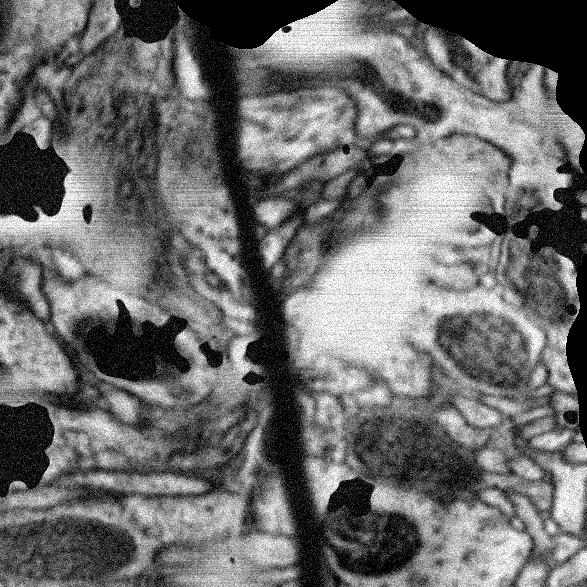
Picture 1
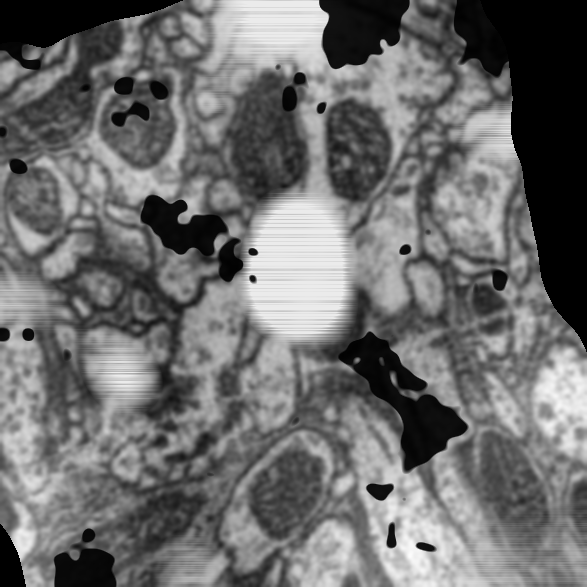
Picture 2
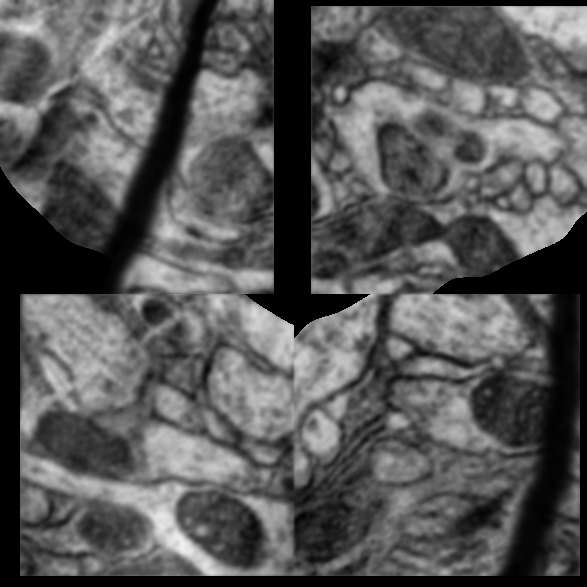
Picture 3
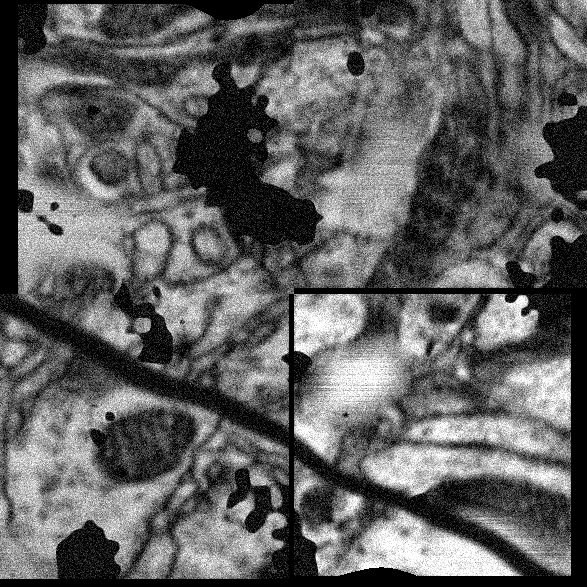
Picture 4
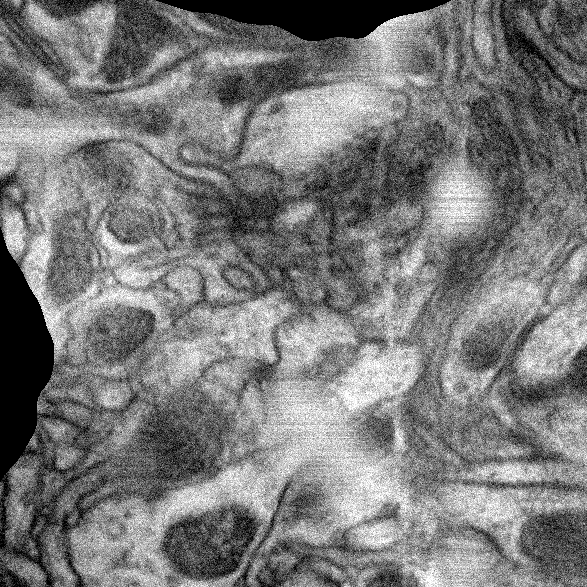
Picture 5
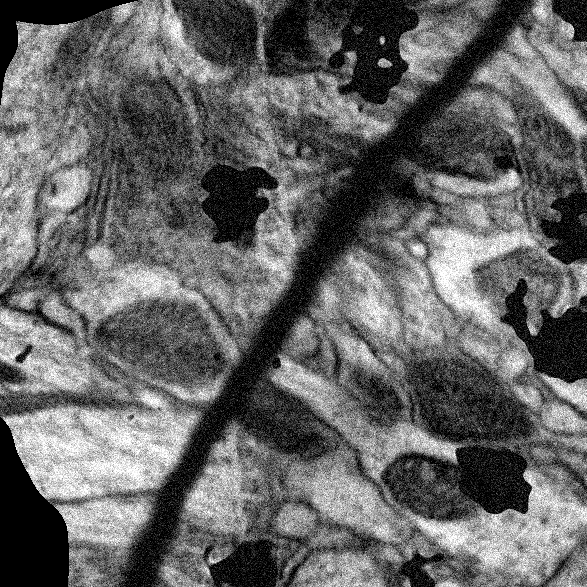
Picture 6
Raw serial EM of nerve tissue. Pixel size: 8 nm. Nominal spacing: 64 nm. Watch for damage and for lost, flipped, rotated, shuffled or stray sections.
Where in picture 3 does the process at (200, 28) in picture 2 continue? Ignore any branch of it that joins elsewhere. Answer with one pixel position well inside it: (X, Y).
(536, 180)

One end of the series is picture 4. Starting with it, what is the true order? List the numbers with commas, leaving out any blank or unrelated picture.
4, 5, 1, 2, 6, 3

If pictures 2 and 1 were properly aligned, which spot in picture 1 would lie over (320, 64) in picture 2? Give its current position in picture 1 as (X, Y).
(465, 527)

